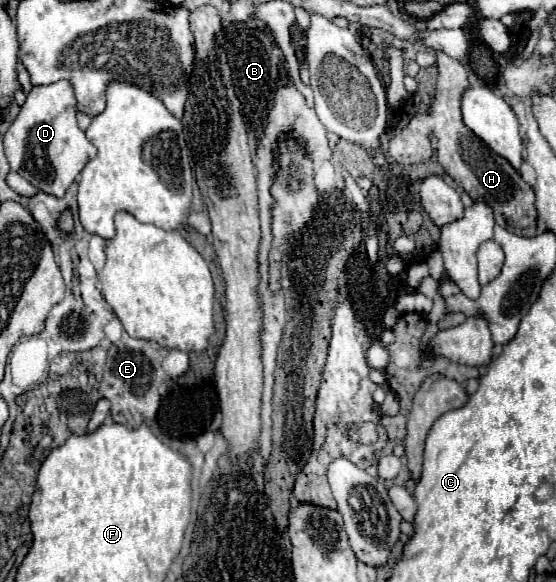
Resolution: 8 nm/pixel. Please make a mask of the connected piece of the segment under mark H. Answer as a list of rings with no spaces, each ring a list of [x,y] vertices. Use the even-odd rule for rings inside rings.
[[[436,53],[438,61],[438,85],[436,85],[436,101],[428,115],[416,115],[396,137],[390,139],[390,157],[396,163],[408,165],[408,153],[412,159],[420,161],[420,141],[428,141],[428,135],[434,133],[438,139],[438,161],[446,169],[446,173],[474,199],[484,201],[496,209],[496,219],[506,219],[506,229],[522,235],[536,237],[536,209],[534,209],[534,191],[520,173],[498,153],[488,149],[464,123],[460,113],[460,97],[464,87],[468,87],[466,69],[458,59],[452,59],[444,53]],[[410,147],[410,149],[408,149]],[[418,153],[418,155],[416,155]]]

